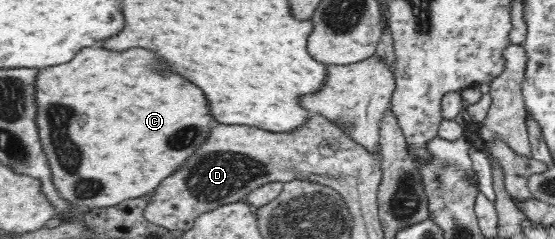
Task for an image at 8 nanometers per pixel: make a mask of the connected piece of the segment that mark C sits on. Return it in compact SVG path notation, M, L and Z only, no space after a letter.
M80 49L70 63L38 71L34 97L38 135L52 183L62 199L83 210L112 207L125 199L150 193L158 181L184 163L210 129L202 91L178 75L162 71L146 49Z

